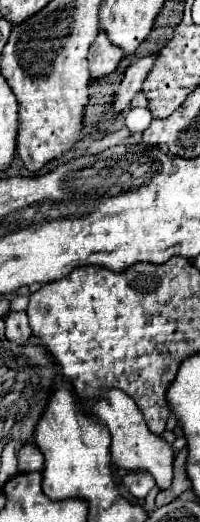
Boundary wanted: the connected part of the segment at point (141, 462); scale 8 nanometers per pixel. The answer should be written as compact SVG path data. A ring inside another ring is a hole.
M112 389L112 399L106 399L108 391L104 391L102 397L104 399L96 401L96 403L82 401L82 405L96 419L100 419L102 423L108 425L111 434L111 455L114 457L114 463L118 467L126 467L130 471L148 471L148 473L152 473L152 477L156 479L156 485L160 489L168 489L172 485L172 463L174 463L172 445L148 429L138 405L126 393Z

